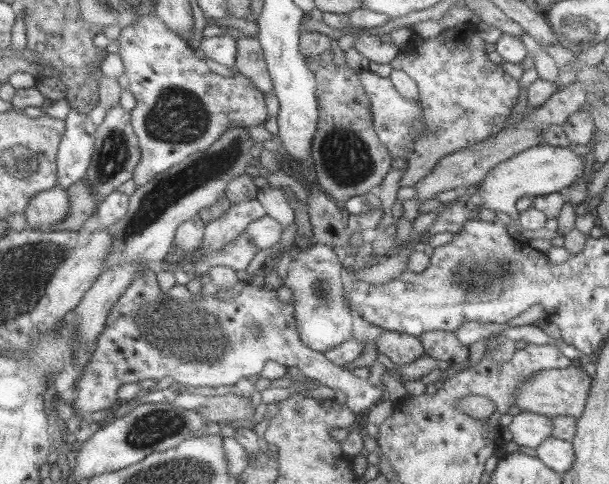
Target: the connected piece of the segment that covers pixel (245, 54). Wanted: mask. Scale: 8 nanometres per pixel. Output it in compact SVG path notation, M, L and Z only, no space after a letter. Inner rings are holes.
M259 36L239 37L239 57L237 68L246 75L258 89L267 96L275 94L275 84L271 75L267 54Z

